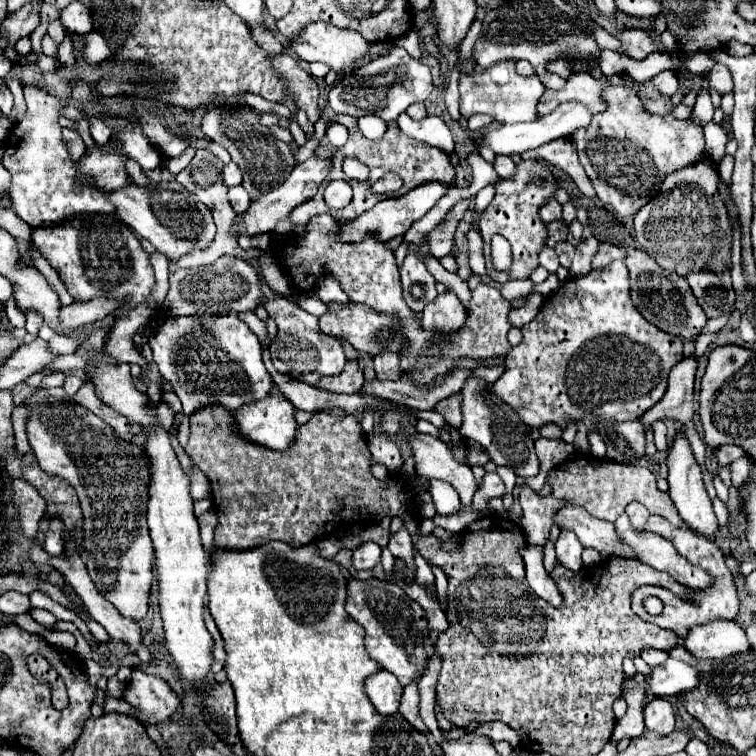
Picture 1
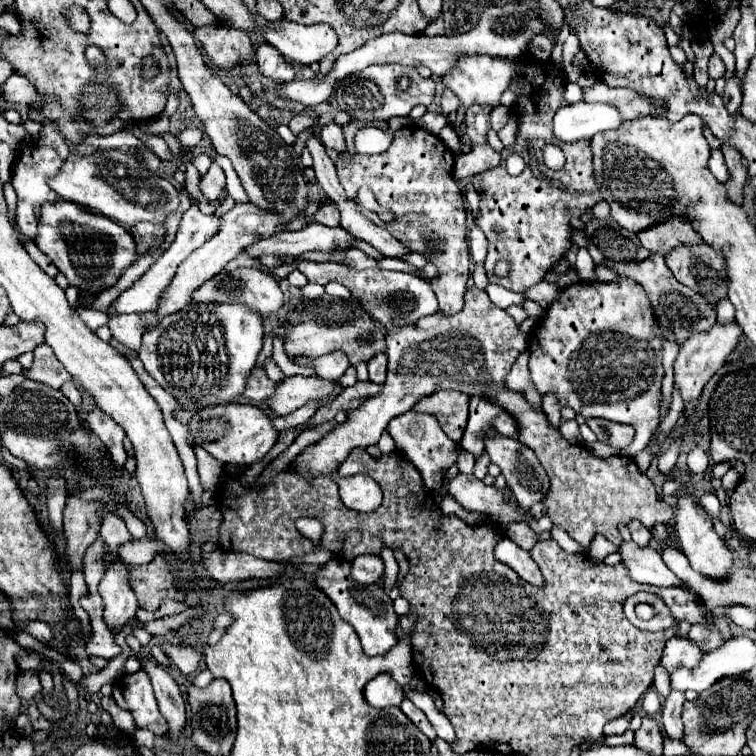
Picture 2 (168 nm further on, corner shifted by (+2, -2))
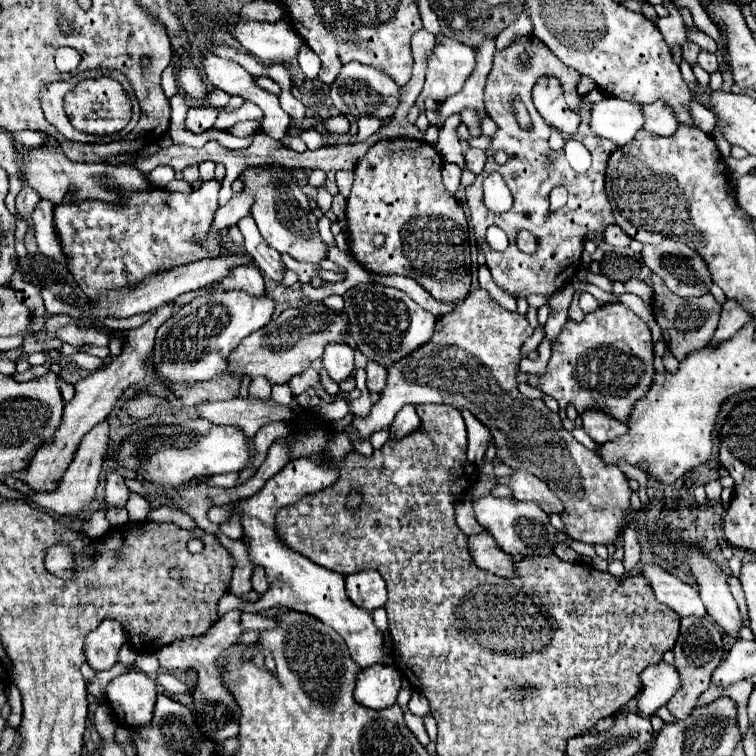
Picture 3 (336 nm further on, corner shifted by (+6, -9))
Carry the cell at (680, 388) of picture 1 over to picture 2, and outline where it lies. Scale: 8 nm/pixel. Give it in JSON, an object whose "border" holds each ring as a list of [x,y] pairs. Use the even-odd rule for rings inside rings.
{"border":[[[735,321],[727,323],[727,325],[715,323],[705,333],[693,333],[693,337],[689,337],[681,345],[681,353],[679,353],[677,361],[675,361],[675,383],[681,389],[683,401],[691,401],[691,399],[697,399],[701,395],[703,387],[709,383],[709,379],[725,363],[725,357],[735,349],[735,345],[739,341],[739,335],[741,335],[741,327]]]}

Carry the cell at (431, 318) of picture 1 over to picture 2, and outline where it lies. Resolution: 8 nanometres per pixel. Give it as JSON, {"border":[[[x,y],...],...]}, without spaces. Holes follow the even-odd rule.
{"border":[[[351,121],[347,125],[343,125],[343,135],[345,135],[345,141],[347,141],[347,157],[339,155],[339,161],[337,161],[337,175],[339,175],[339,181],[347,193],[349,199],[355,199],[357,197],[357,191],[361,187],[369,187],[377,199],[379,205],[385,205],[389,209],[395,211],[397,219],[393,223],[383,223],[379,219],[373,219],[375,215],[369,215],[367,217],[371,221],[375,221],[377,225],[383,225],[397,241],[401,241],[409,253],[421,253],[425,255],[427,261],[431,261],[435,267],[437,267],[437,279],[431,281],[431,287],[439,299],[439,313],[443,315],[455,315],[459,313],[459,309],[463,307],[463,293],[465,293],[465,285],[467,285],[467,279],[469,279],[469,245],[467,245],[467,217],[465,217],[465,207],[463,207],[463,193],[461,189],[457,187],[457,183],[453,181],[453,165],[455,165],[455,153],[447,149],[447,145],[433,133],[429,131],[423,131],[415,125],[409,125],[409,127],[403,127],[399,131],[393,133],[393,143],[391,147],[381,153],[381,155],[359,155],[355,153],[355,147],[353,147],[353,137],[359,129],[363,127],[377,127],[381,131],[389,131],[389,125],[385,121]]]}

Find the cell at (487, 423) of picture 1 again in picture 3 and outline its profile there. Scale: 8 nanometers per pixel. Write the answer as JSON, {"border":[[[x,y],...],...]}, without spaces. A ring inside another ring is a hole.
{"border":[[[513,470],[511,476],[499,478],[499,482],[507,484],[513,490],[513,498],[519,502],[533,502],[539,508],[543,508],[547,514],[563,512],[561,500],[551,492],[551,488],[543,480],[539,480],[531,472]]]}

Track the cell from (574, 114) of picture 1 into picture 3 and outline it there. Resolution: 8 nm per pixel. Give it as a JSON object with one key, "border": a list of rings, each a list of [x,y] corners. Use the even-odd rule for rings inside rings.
{"border":[[[605,98],[595,102],[591,108],[589,130],[599,136],[615,142],[617,146],[627,144],[643,124],[639,104],[631,104],[619,98]]]}

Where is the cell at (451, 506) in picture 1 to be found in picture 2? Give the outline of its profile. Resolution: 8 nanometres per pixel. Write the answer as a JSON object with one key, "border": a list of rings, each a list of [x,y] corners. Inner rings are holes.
{"border":[[[411,409],[411,411],[391,419],[389,425],[387,425],[387,431],[395,439],[397,451],[403,457],[407,457],[419,469],[419,473],[425,481],[425,489],[427,491],[437,491],[439,489],[437,481],[443,481],[443,471],[447,471],[457,459],[457,443],[453,443],[443,433],[443,429],[439,427],[439,421],[429,413],[419,413],[419,411]]]}

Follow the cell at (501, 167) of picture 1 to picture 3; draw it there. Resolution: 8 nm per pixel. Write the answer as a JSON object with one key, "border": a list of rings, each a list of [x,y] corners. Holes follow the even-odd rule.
{"border":[[[469,148],[465,152],[465,164],[467,168],[473,172],[473,174],[481,174],[483,168],[485,168],[485,162],[487,162],[487,154],[483,150],[477,150],[477,148]]]}

